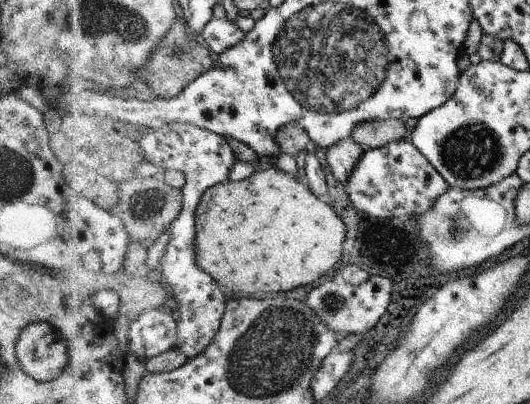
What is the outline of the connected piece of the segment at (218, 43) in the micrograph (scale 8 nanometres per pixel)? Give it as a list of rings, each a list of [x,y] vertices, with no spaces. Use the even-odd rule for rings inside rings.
[[[216,18],[205,28],[202,39],[218,55],[228,52],[230,48],[238,46],[246,40],[247,34],[238,23],[228,18]]]

